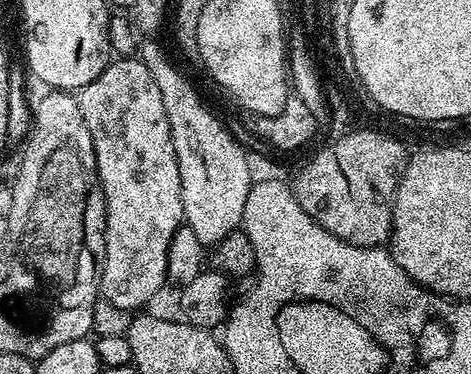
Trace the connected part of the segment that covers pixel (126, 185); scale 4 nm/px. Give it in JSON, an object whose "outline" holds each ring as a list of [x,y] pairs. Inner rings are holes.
{"outline":[[[118,58],[107,64],[94,81],[84,86],[77,93],[80,114],[84,118],[84,126],[88,126],[88,134],[94,139],[94,153],[98,167],[98,181],[102,183],[102,193],[106,199],[106,251],[100,264],[100,296],[101,299],[113,302],[127,310],[142,310],[146,303],[167,283],[166,267],[168,266],[168,246],[183,223],[182,191],[180,190],[180,170],[176,166],[176,154],[172,146],[172,134],[168,126],[168,114],[164,114],[164,98],[160,98],[160,89],[156,87],[156,78],[148,74],[148,66],[144,66],[138,58]]]}

